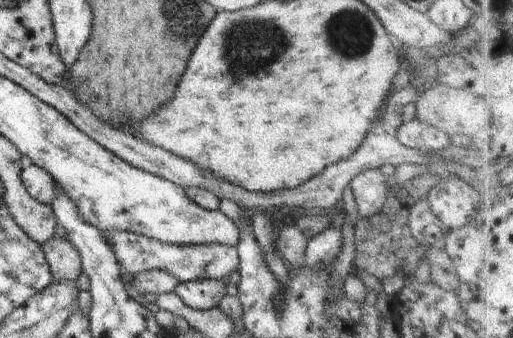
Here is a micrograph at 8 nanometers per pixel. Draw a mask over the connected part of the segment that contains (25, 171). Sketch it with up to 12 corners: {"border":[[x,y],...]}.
{"border":[[25,163],[20,172],[32,199],[52,205],[56,182],[41,167]]}

